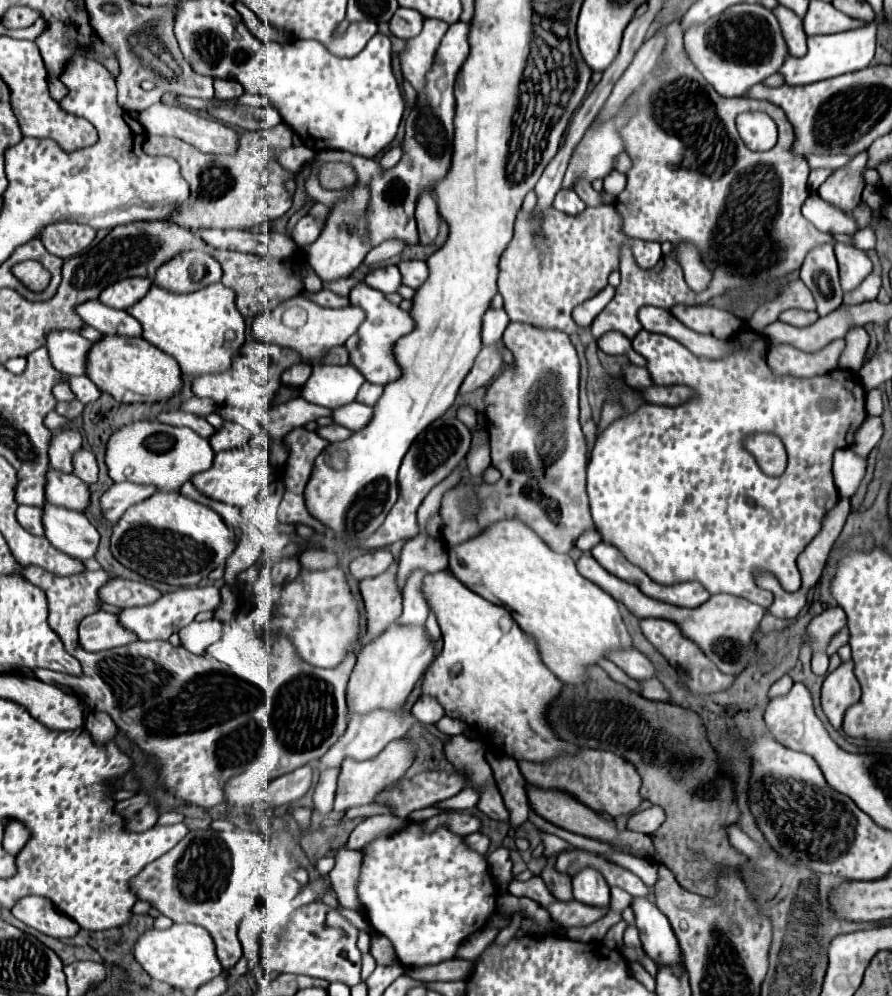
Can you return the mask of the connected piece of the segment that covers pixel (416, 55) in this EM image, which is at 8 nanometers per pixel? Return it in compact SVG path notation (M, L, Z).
M424 20L422 32L416 38L410 38L406 50L400 52L404 78L414 86L414 90L422 90L424 76L430 70L434 52L446 30L448 24L442 20Z

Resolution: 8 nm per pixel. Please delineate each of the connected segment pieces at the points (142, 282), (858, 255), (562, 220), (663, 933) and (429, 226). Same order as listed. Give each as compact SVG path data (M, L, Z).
M124 278L106 286L98 296L98 300L106 306L126 310L130 304L142 300L142 296L150 290L150 284L152 282L148 278Z
M836 244L836 260L839 267L840 284L842 288L850 290L859 286L872 272L872 262L862 250L850 244Z
M608 204L608 206L586 208L584 212L580 212L576 216L568 216L564 212L558 212L554 206L550 206L540 220L542 222L540 234L532 234L530 222L532 222L534 210L532 212L520 210L518 212L514 238L500 258L500 276L497 280L498 290L504 300L504 310L508 312L512 322L528 322L528 324L534 324L540 328L558 328L558 330L564 330L566 334L580 334L584 330L574 324L572 310L578 304L594 298L608 284L608 276L614 270L618 270L618 266L620 266L620 248L622 246L628 246L632 250L632 256L640 268L654 268L656 266L656 262L662 258L660 244L624 236L620 232L620 218L606 216L606 210L614 210L614 206Z
M634 898L632 908L636 914L636 928L640 930L644 952L658 966L670 966L676 976L686 974L682 952L668 918L658 910L656 904L648 902L646 898Z
M430 190L422 192L418 196L418 204L416 204L416 222L418 222L418 232L420 232L422 244L434 242L434 238L438 234L438 224L440 224L438 204L430 194L432 194Z

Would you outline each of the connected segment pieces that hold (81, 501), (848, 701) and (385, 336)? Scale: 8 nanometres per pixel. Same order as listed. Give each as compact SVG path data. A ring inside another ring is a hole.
M48 468L46 472L46 502L62 504L64 508L82 512L88 506L88 486L74 474Z
M842 662L834 672L830 672L824 678L822 692L820 692L820 702L822 702L822 712L830 720L830 724L840 730L842 718L848 706L860 700L860 684L854 676L854 662Z
M358 282L352 290L350 290L350 304L360 306L366 312L366 320L362 322L362 326L358 328L358 336L360 336L360 344L356 350L350 352L350 362L358 368L358 372L362 372L362 376L372 382L372 384L388 384L390 380L396 380L400 376L400 368L392 356L392 346L398 338L402 338L404 334L414 330L414 322L410 318L410 314L402 308L398 308L396 304L386 302L384 294L370 288L364 282Z

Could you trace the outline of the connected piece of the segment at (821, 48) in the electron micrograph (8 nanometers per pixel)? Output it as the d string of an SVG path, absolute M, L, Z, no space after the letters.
M868 24L858 30L848 30L840 34L828 34L828 36L810 36L808 38L808 54L802 58L786 56L784 64L780 66L780 74L784 76L784 84L788 86L806 86L820 80L828 80L840 74L856 72L866 68L874 58L876 48L876 24Z

